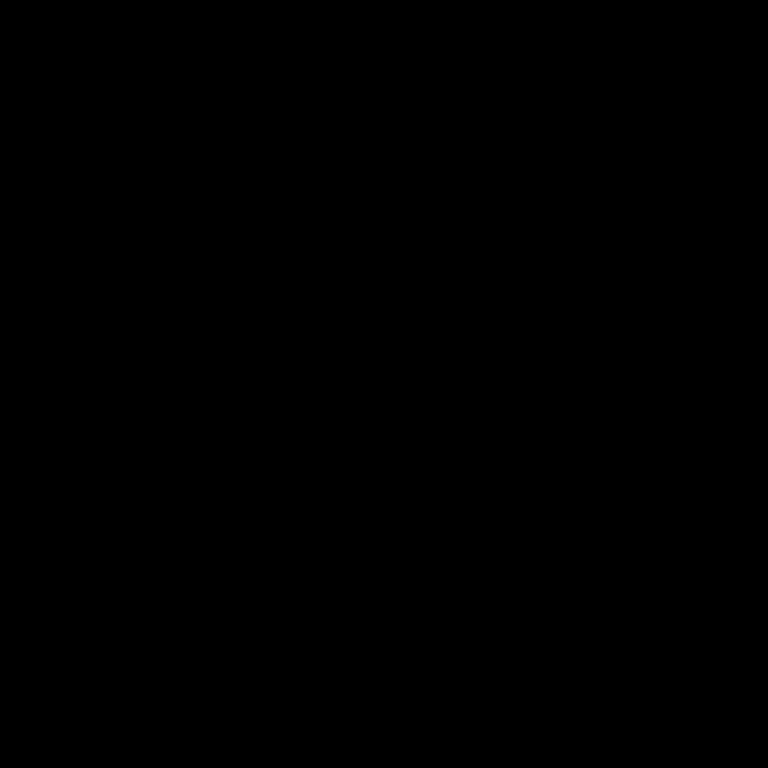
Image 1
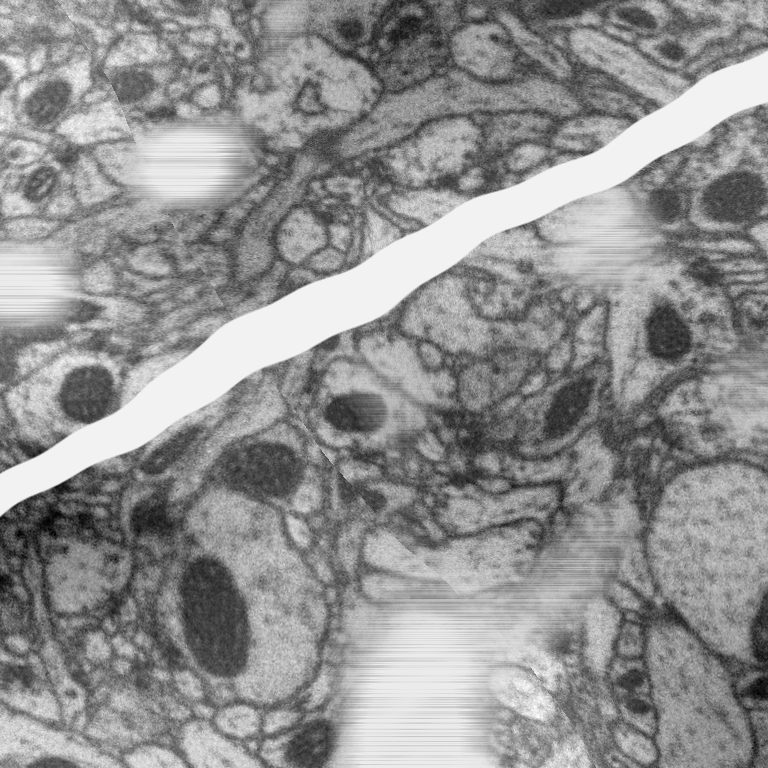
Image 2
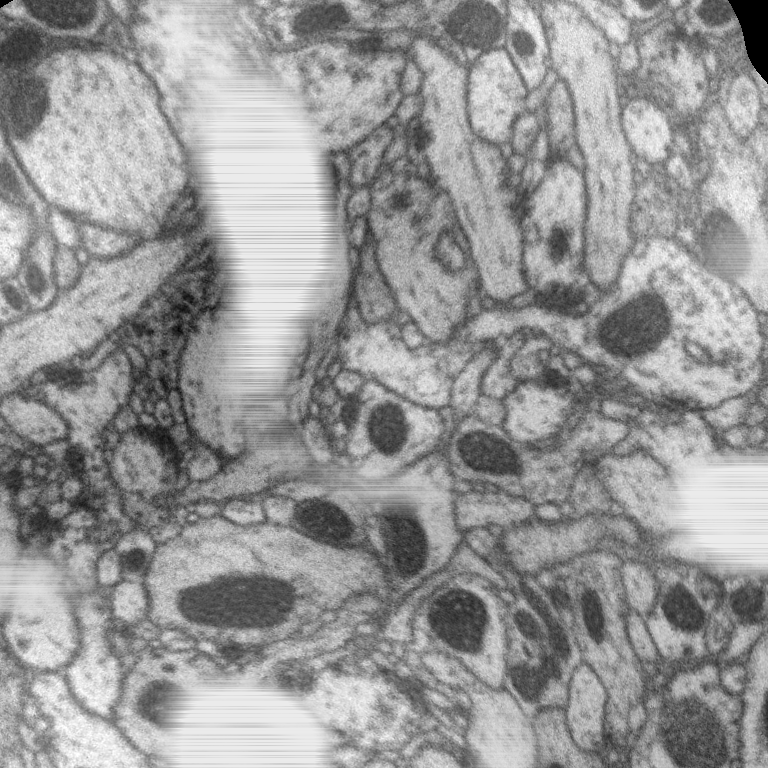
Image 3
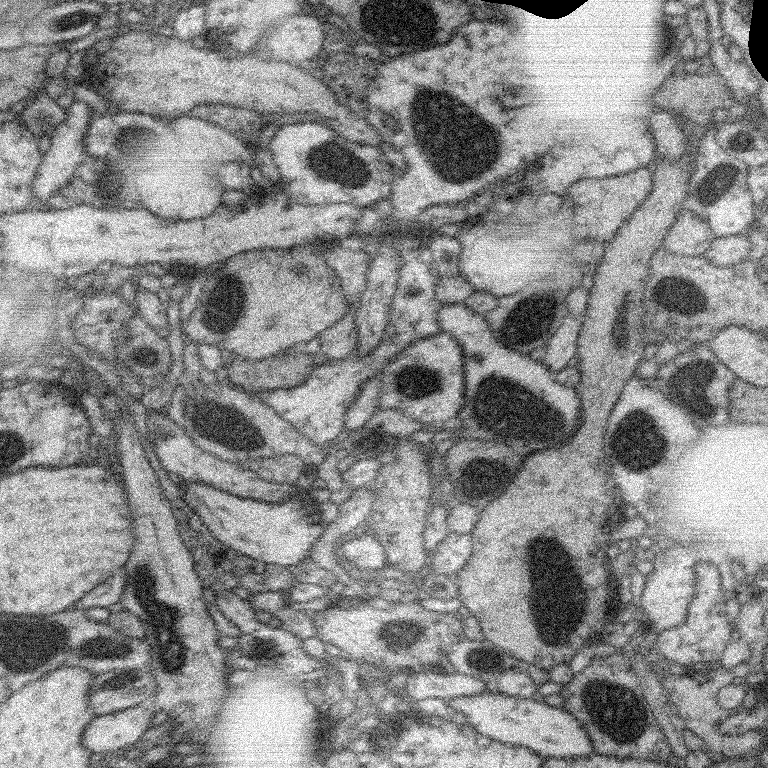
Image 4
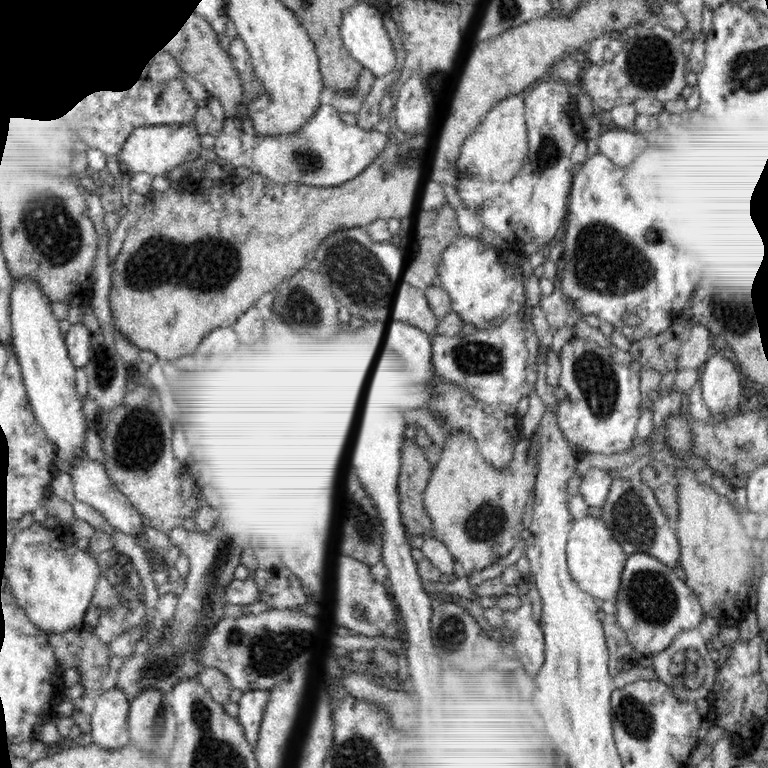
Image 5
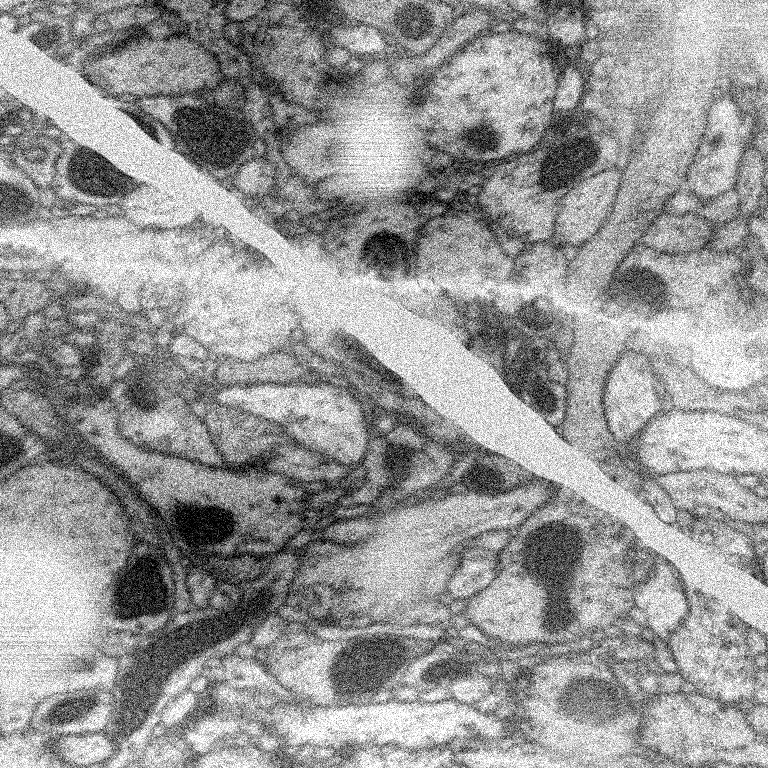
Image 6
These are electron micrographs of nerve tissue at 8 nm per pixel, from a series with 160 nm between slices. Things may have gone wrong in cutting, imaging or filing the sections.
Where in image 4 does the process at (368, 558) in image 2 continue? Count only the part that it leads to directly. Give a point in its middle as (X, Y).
(272, 534)

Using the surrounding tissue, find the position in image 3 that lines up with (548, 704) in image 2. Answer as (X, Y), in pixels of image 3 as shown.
(27, 401)

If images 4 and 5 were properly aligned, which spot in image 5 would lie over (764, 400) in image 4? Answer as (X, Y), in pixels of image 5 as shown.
(329, 26)

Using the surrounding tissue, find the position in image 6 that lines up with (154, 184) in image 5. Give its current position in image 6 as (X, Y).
(637, 603)

